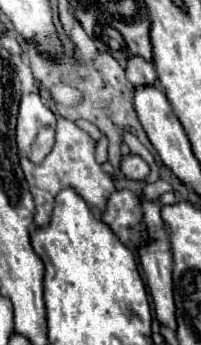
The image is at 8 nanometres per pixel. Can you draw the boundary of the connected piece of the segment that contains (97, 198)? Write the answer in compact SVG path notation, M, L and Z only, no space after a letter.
M61 119L57 125L57 135L55 135L55 145L51 153L39 163L31 163L27 157L21 157L21 169L25 173L25 179L29 183L31 195L35 199L35 227L45 227L51 221L51 213L55 207L55 197L59 191L71 187L89 207L97 209L99 213L105 211L109 197L117 191L113 177L101 169L101 165L95 161L95 147L97 141L89 137L89 133L81 131L73 121Z

